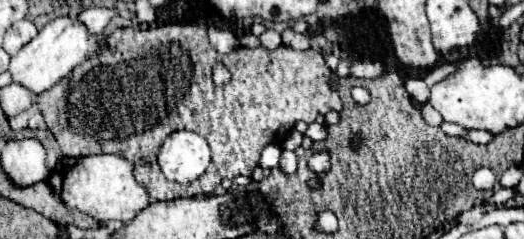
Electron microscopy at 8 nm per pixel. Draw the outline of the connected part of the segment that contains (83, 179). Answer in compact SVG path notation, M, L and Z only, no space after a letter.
M89 155L83 159L61 159L57 167L49 175L49 185L65 201L65 205L87 213L97 221L129 221L133 219L145 205L149 205L149 195L145 187L137 185L133 179L133 163L125 161L117 155Z

